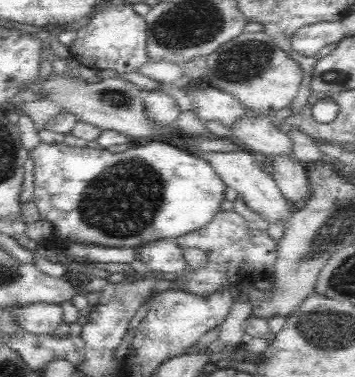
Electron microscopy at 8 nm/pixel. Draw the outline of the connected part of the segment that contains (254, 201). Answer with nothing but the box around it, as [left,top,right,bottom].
[198,150,294,222]

